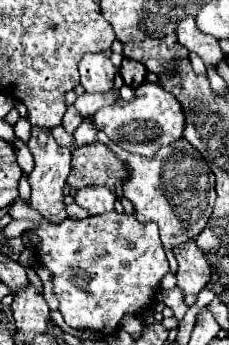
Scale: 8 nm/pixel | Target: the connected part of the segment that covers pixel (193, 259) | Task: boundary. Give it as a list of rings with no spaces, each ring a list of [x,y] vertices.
[[[195,242],[185,244],[185,248],[181,248],[181,252],[175,252],[175,256],[179,262],[179,270],[175,274],[177,286],[185,294],[199,294],[211,280],[207,256],[197,248]]]

